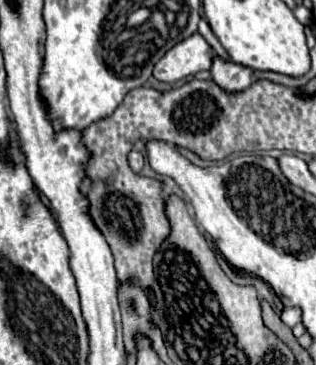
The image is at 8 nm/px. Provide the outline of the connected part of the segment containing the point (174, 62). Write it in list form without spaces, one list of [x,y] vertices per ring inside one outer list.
[[[194,33],[188,39],[176,43],[154,67],[154,77],[164,83],[180,81],[188,75],[196,75],[198,71],[208,71],[212,67],[212,47],[202,39],[202,35]]]

